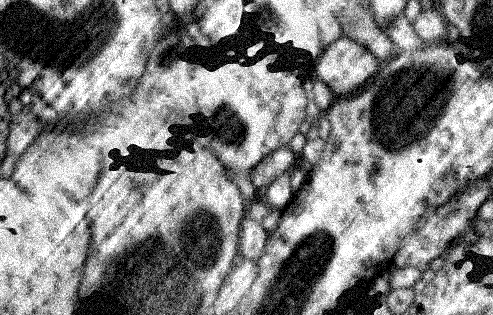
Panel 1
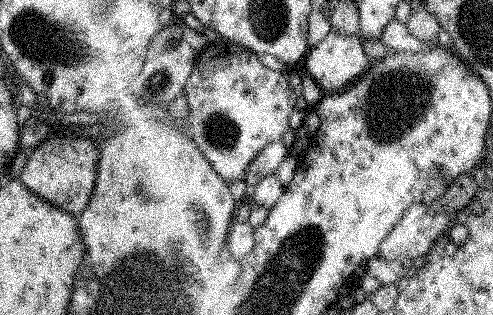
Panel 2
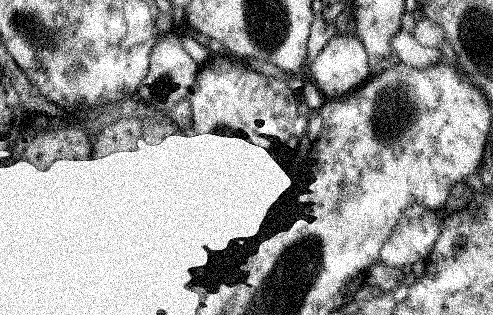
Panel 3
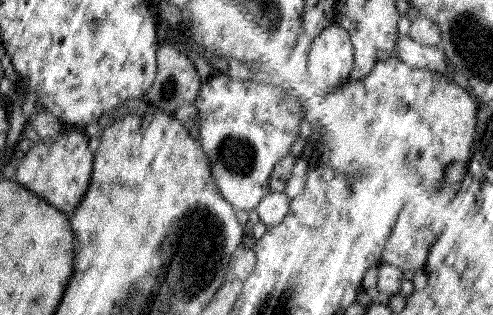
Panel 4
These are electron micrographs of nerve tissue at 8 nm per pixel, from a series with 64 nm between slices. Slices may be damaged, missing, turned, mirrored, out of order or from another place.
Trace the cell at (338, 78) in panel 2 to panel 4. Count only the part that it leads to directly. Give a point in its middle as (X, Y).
(332, 59)

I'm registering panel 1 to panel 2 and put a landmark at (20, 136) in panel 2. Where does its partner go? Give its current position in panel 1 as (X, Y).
(10, 133)

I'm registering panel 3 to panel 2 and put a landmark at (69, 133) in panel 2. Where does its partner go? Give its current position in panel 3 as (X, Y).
(66, 125)

